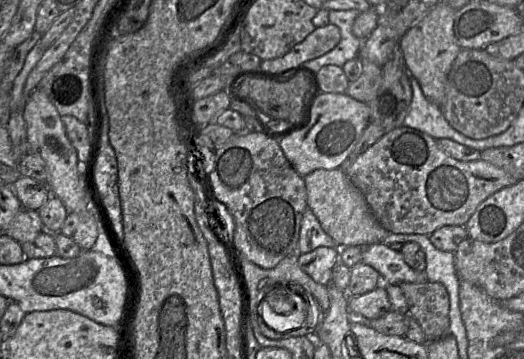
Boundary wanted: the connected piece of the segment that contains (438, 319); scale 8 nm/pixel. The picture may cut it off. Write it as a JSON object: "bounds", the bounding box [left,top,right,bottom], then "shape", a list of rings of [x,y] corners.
{"bounds":[401,282,451,342],"shape":[[[435,282],[401,283],[408,305],[408,315],[422,328],[427,342],[451,334],[449,320],[449,295],[446,288]]]}

